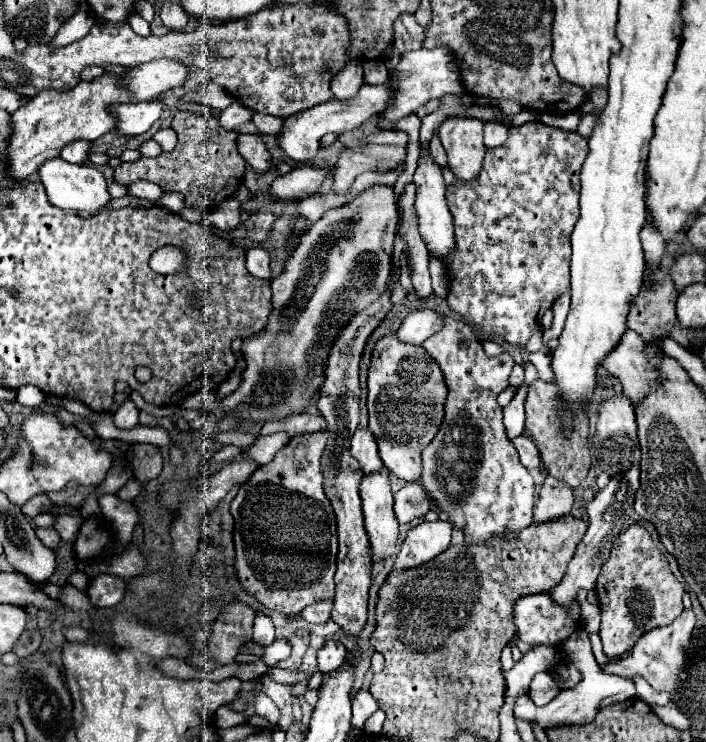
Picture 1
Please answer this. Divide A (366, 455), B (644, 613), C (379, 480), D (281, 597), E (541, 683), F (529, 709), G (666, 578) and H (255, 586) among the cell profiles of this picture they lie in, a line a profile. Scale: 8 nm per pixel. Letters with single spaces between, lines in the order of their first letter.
A
B G
C
D H
E
F

